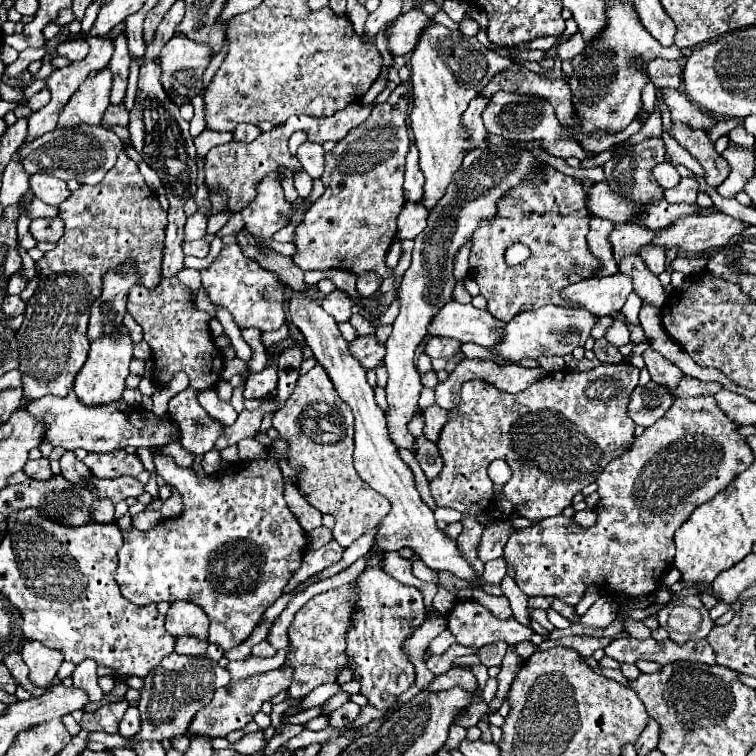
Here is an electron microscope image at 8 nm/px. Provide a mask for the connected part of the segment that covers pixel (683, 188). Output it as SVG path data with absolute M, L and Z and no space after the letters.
M684 177L678 187L664 193L668 203L696 203L696 195L698 195L696 177Z

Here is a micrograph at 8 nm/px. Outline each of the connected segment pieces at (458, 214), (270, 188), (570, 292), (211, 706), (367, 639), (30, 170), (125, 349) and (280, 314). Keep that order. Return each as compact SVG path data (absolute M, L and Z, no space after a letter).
M518 143L518 147L490 145L488 149L474 149L466 155L462 163L462 171L454 175L454 183L450 183L450 191L442 197L442 203L430 213L428 227L414 241L414 257L412 265L400 281L398 299L402 301L400 315L394 321L394 331L386 341L386 357L384 365L388 369L388 385L386 385L386 421L390 439L398 449L408 449L416 453L414 435L408 431L410 419L418 413L418 399L422 391L422 381L416 371L414 359L416 349L428 335L428 325L438 315L440 307L452 299L454 291L454 255L458 249L472 237L478 223L482 219L492 219L496 213L496 205L522 179L538 179L542 175L538 167L538 159L532 157L528 147L538 147L538 143Z
M268 175L258 185L258 197L246 209L242 209L246 231L264 239L288 225L292 213L294 209L290 203L286 203L280 187L280 175Z
M616 273L608 277L578 281L566 287L566 291L562 291L562 297L574 301L576 305L584 307L586 311L598 317L604 317L610 315L610 311L620 311L630 293L632 293L632 279L624 273Z
M282 665L280 669L268 671L268 673L260 673L248 679L240 679L240 681L230 681L226 687L220 687L214 693L214 699L202 707L202 711L196 713L194 721L190 723L190 735L210 735L210 737L226 737L232 731L242 729L246 723L250 723L254 719L254 715L260 711L264 701L270 701L274 695L278 695L280 691L286 691L292 683L292 667L290 665Z
M376 547L370 549L368 565L356 577L356 587L358 587L358 595L354 599L356 611L350 617L352 625L346 633L346 643L348 643L346 655L350 659L348 667L354 671L354 679L360 683L360 693L368 699L368 705L384 711L384 709L392 707L399 695L404 693L416 679L414 665L410 663L408 655L402 650L402 645L420 627L420 621L426 621L428 611L426 611L424 601L422 601L422 593L416 587L402 585L400 581L396 581L392 575L388 575L382 569L382 551L378 551Z
M78 125L72 129L54 129L34 139L34 143L20 147L16 155L18 159L22 159L22 165L28 175L46 173L46 175L54 175L64 181L76 179L80 183L96 185L114 167L116 157L122 149L124 149L124 143L110 129L104 129L102 125L94 125L94 127Z
M118 327L116 331L112 331L110 335L104 335L102 339L94 339L90 343L90 351L88 351L88 359L84 363L84 367L78 371L78 377L74 379L74 391L78 395L78 399L82 399L82 403L86 405L98 405L98 403L112 403L114 399L122 397L124 391L124 381L128 377L128 365L132 361L132 339L130 339L130 331L126 327Z
M226 243L212 265L200 273L210 301L228 309L240 329L258 327L260 331L276 331L286 321L286 299L290 297L290 291L280 287L278 279L274 279L270 271L258 267L252 259L246 259L242 251L238 251L236 243Z

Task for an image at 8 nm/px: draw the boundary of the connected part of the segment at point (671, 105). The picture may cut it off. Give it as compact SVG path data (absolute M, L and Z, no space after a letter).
M664 89L660 97L666 103L672 119L682 121L690 127L702 127L706 131L710 131L714 127L716 121L710 119L704 111L700 111L692 101L688 101L686 93L682 93L678 89Z

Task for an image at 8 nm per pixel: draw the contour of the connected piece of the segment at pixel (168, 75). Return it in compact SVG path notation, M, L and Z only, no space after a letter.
M174 35L160 51L158 63L162 67L160 83L164 91L176 105L184 105L184 103L190 103L190 99L198 95L202 89L202 73L210 63L210 51L206 51L202 43L190 43L190 39L186 39L184 35Z

